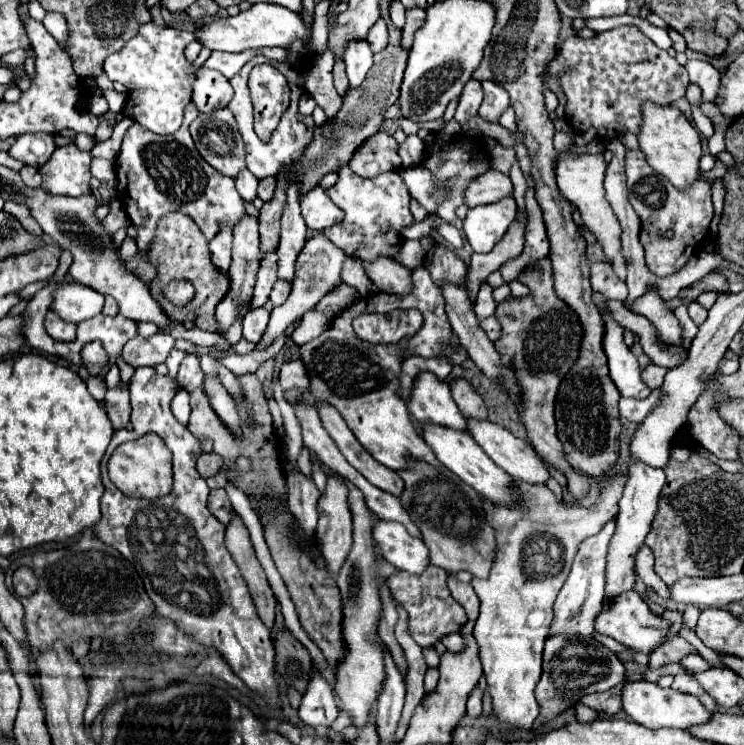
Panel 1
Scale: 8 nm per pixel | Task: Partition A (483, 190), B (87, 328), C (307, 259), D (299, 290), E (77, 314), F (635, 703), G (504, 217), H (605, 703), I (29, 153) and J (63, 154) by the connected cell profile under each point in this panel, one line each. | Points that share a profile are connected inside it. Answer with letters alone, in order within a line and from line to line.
A
B
C D
E
F
G
H
I
J

